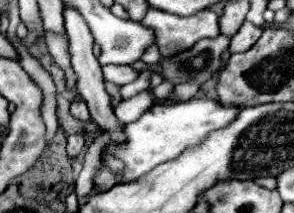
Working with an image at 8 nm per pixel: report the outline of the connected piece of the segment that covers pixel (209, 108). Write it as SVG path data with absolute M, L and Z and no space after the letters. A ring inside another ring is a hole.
M190 99L190 101L180 101L174 105L166 105L166 103L154 105L138 121L128 123L124 127L126 139L122 143L108 143L104 147L102 155L120 159L124 163L124 169L112 171L102 159L102 165L94 175L94 187L98 191L106 191L108 187L114 187L118 183L128 183L128 181L138 179L140 175L148 173L160 163L176 159L186 147L200 143L206 137L206 133L222 129L230 121L234 121L238 111L240 111L238 107L224 107L214 99Z

